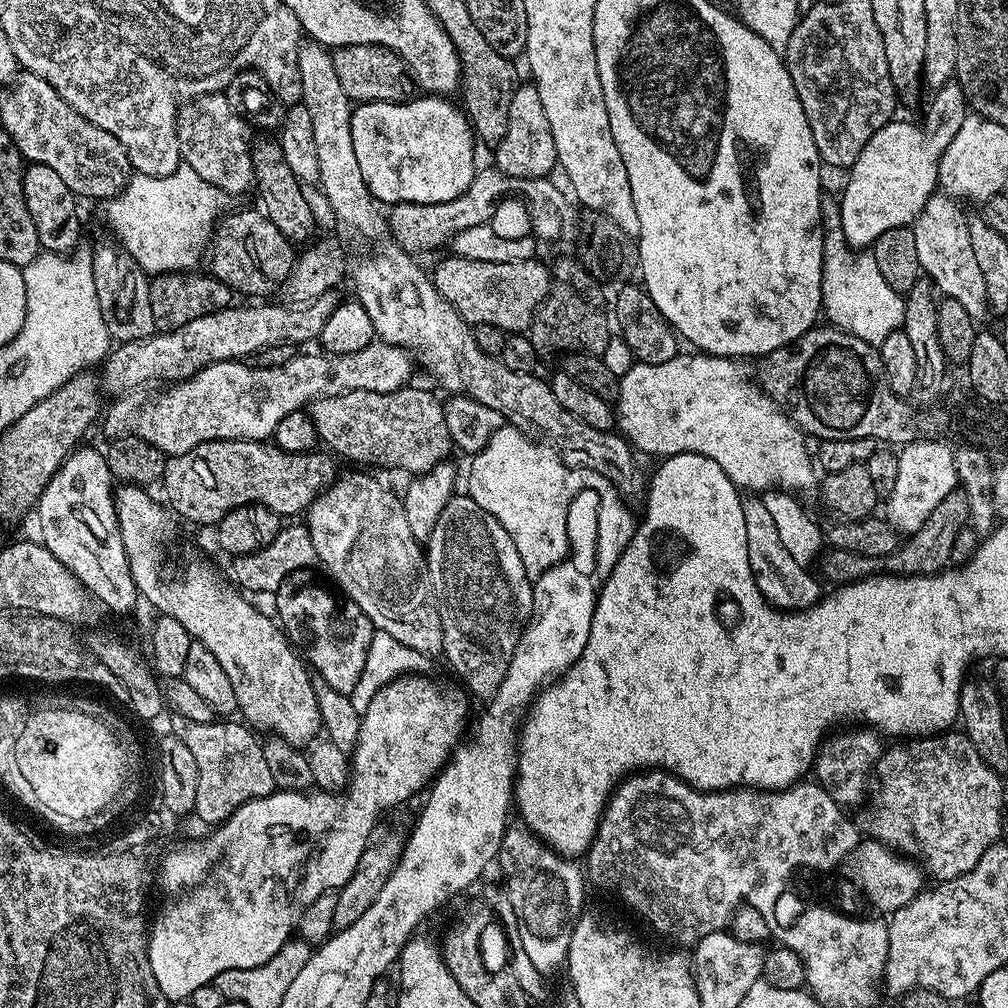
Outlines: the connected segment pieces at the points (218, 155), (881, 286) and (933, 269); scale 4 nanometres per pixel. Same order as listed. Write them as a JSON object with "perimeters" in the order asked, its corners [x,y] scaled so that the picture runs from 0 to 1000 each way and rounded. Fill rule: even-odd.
{"perimeters":[[[[225,94],[199,95],[180,103],[179,110],[175,113],[175,128],[179,158],[188,165],[188,169],[192,169],[192,173],[204,177],[204,181],[216,185],[227,195],[251,186],[251,140],[246,139],[248,124],[228,105]]],[[[836,241],[818,245],[817,275],[815,276],[815,310],[828,324],[855,335],[861,341],[873,342],[897,320],[898,295],[889,290],[875,276],[871,260],[864,249],[846,252]],[[845,253],[845,254],[844,254]]],[[[926,192],[915,204],[904,223],[907,241],[911,247],[914,271],[921,275],[928,287],[937,294],[944,295],[961,309],[964,317],[974,319],[983,311],[979,300],[978,281],[963,243],[961,215],[943,194]]]]}

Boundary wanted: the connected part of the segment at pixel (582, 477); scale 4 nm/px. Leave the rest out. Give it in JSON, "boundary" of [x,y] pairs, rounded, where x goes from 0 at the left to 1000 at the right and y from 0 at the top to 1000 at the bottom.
{"boundary":[[[507,423],[495,425],[490,431],[490,435],[486,435],[486,438],[482,438],[480,445],[471,449],[467,456],[468,461],[464,464],[462,490],[470,498],[474,498],[474,502],[478,502],[478,506],[482,506],[482,510],[491,514],[500,523],[502,530],[506,530],[514,550],[518,554],[518,562],[524,567],[525,572],[531,573],[537,567],[541,567],[543,563],[561,559],[563,552],[560,551],[565,548],[562,530],[562,506],[567,495],[579,484],[590,484],[592,490],[595,491],[595,501],[591,507],[593,518],[591,519],[591,550],[589,553],[591,563],[595,566],[594,570],[596,572],[604,571],[609,565],[613,554],[617,554],[621,542],[625,542],[631,529],[633,516],[630,511],[627,513],[627,508],[623,505],[626,503],[611,487],[611,483],[601,474],[597,474],[597,470],[589,470],[580,464],[566,464],[564,460],[559,460],[551,444],[521,431],[517,426]]]}

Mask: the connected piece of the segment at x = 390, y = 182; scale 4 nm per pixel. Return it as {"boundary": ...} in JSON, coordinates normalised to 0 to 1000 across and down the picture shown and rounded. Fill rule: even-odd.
{"boundary":[[[417,93],[400,101],[370,99],[350,106],[347,133],[351,139],[351,157],[355,157],[355,166],[359,168],[367,192],[378,203],[446,200],[446,196],[454,196],[454,192],[464,188],[474,170],[474,139],[463,114],[448,101],[439,95]]]}

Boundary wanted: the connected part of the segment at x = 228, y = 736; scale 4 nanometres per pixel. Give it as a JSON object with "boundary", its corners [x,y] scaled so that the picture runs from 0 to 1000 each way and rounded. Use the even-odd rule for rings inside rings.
{"boundary":[[[172,709],[170,713],[170,729],[179,733],[181,740],[188,743],[188,748],[192,748],[192,756],[196,760],[196,789],[192,791],[193,813],[198,813],[200,816],[206,817],[205,819],[221,817],[228,812],[228,808],[232,808],[232,804],[236,804],[236,800],[275,785],[272,771],[268,768],[268,763],[264,761],[261,737],[257,733],[254,735],[255,727],[245,717],[217,718],[217,716],[211,716],[205,718],[204,716],[188,716],[188,712],[176,709]]]}

